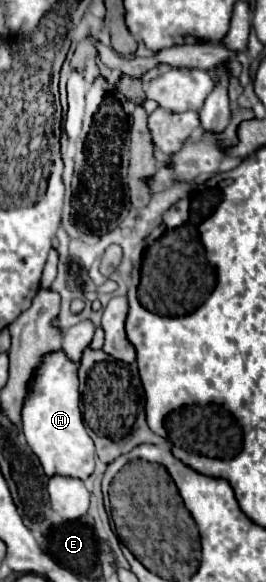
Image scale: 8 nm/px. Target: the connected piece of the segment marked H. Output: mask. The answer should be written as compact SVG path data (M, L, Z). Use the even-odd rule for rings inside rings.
M65 351L45 353L27 385L23 403L23 433L31 451L39 457L45 475L69 475L87 479L95 467L95 447L85 431L79 409L79 361L71 361Z

